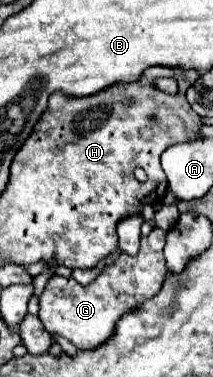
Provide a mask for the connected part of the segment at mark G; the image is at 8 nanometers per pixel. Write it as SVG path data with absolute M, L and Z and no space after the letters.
M152 229L148 237L140 239L140 251L136 257L120 253L118 259L106 265L102 273L88 285L80 285L72 277L54 275L40 295L38 317L44 323L46 331L68 339L80 351L90 351L106 343L114 335L116 323L124 313L140 307L144 301L152 299L160 291L168 273L162 257L164 243L166 231Z

